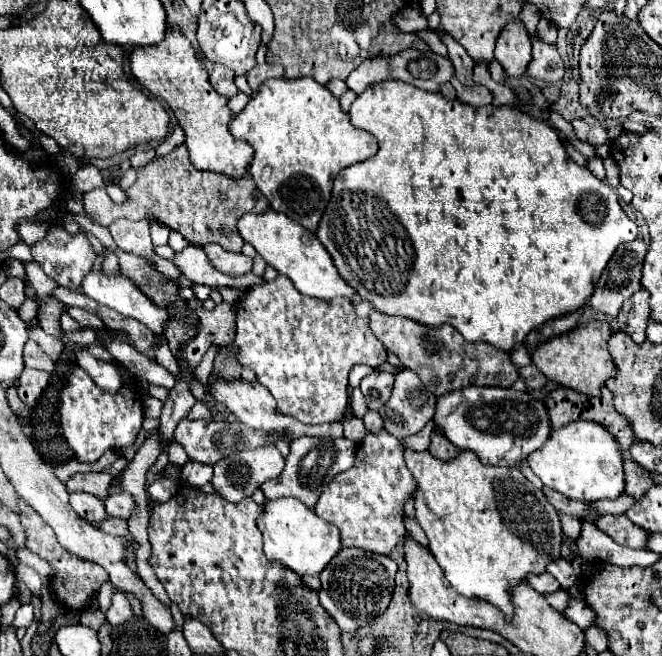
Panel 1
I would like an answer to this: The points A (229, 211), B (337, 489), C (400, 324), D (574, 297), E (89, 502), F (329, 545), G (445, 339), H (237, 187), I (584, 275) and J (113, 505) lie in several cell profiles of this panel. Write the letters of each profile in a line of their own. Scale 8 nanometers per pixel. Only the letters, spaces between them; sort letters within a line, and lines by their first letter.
A H
B
C G
D I
E
F
J

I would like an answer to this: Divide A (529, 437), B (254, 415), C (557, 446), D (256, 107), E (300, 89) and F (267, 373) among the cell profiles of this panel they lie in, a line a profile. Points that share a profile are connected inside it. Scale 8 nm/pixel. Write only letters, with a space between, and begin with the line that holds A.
A
B
C
D E
F

